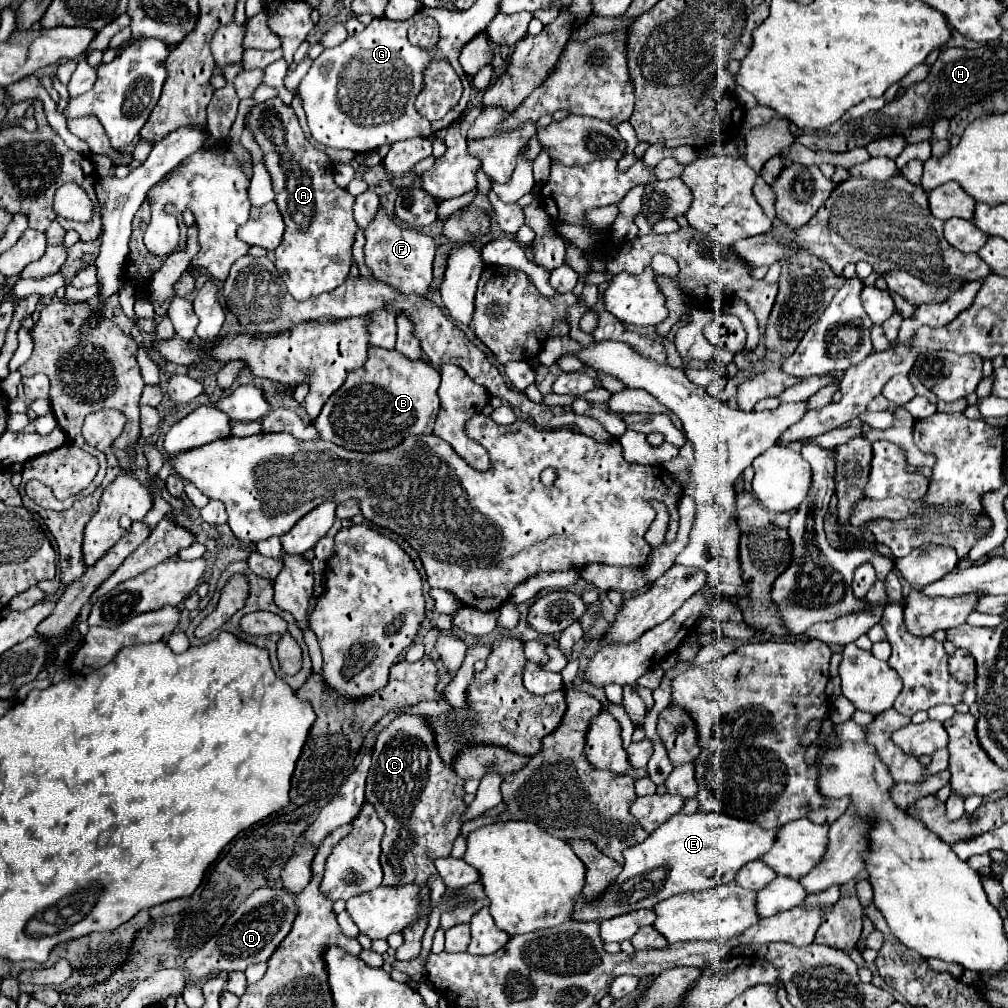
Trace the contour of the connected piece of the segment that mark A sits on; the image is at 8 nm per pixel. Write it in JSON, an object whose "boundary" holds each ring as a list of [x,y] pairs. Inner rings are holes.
{"boundary":[[[276,97],[254,105],[244,119],[244,127],[254,135],[264,153],[264,165],[276,193],[274,201],[286,223],[284,237],[274,253],[276,269],[288,293],[296,301],[306,301],[336,289],[352,265],[352,243],[358,227],[352,217],[354,197],[334,183],[330,157],[310,145],[294,109],[282,99]]]}

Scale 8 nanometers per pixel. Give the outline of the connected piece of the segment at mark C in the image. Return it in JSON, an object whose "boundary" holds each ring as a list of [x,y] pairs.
{"boundary":[[[400,715],[388,727],[380,731],[374,745],[372,755],[372,769],[368,771],[366,779],[366,801],[370,801],[378,813],[378,817],[386,825],[386,833],[382,839],[382,871],[384,879],[382,885],[420,885],[420,897],[424,901],[430,899],[428,879],[436,873],[434,861],[438,857],[450,855],[452,843],[460,835],[464,825],[462,815],[466,811],[464,805],[464,779],[456,777],[444,761],[440,761],[436,739],[432,729],[428,729],[428,719],[424,715]]]}

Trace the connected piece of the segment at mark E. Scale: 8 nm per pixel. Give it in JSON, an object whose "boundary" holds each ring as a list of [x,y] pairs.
{"boundary":[[[678,813],[660,825],[644,843],[626,849],[624,869],[616,881],[592,903],[578,897],[572,919],[604,921],[622,913],[650,909],[662,899],[684,891],[706,891],[714,885],[730,883],[748,861],[760,859],[772,849],[778,829],[766,831],[754,821],[740,821],[726,813]]]}

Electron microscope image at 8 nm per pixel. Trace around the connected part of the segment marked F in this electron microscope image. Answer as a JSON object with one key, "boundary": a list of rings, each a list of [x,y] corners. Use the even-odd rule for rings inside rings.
{"boundary":[[[382,205],[376,211],[376,217],[368,223],[368,229],[364,229],[364,233],[366,233],[364,261],[376,279],[408,295],[428,293],[428,285],[432,281],[432,261],[436,253],[436,245],[430,235],[418,229],[408,229],[408,225],[398,225]]]}

